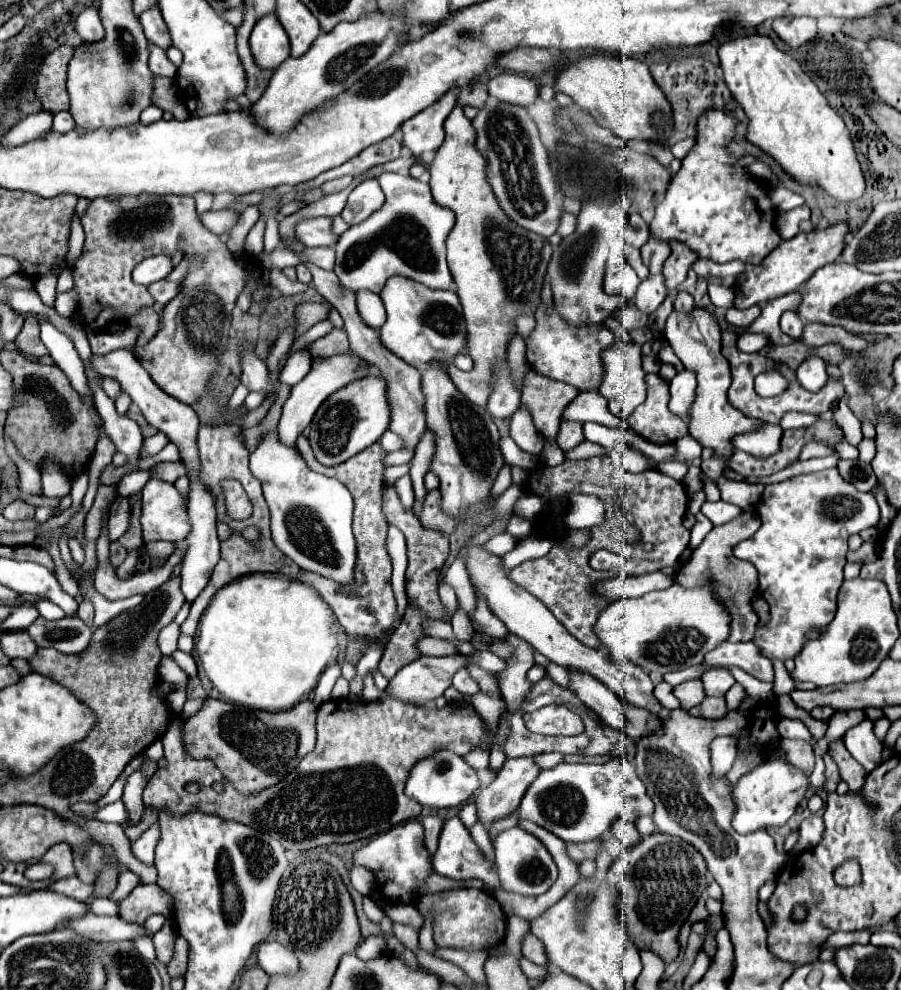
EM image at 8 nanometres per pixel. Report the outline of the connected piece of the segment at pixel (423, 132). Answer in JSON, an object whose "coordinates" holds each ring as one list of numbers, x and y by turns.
{"coordinates":[[449,90,433,106,409,118,409,122,401,126,403,146,407,146,409,152,417,152,415,156,421,156,427,150,437,150,443,144,443,122,455,104,455,90]]}

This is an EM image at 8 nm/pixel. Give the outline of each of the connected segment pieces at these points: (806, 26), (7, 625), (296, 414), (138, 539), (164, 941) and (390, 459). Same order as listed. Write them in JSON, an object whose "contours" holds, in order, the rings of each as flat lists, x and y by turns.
{"contours":[[[777,18,773,22,773,30,789,48,805,46,817,36,817,26,813,18]],[[17,608,1,626,1,630,25,630,29,624,33,624,39,618,39,612,35,608]],[[353,352,325,358,323,362,313,366,311,372,297,386,293,386,289,398,283,404,283,414,281,414,281,420,279,420,279,426,277,426,277,436,279,436,281,444,295,448,295,442,297,442,299,434,311,424,311,418,317,412,317,408,321,406,321,402,327,400,335,390,343,388,345,384,349,384,349,382,353,382,361,376,367,376,367,372,361,372,361,370,365,370,365,366,359,360,359,356,353,354]],[[141,494,137,495,137,500,132,511,131,526,128,531,118,539,118,542,127,550,138,550,143,545,142,531,140,525,141,515]],[[167,920,163,924,163,928,153,936,153,942,155,942,155,950,157,950,157,958,167,964,173,956,173,942,177,938,177,928,175,928,175,922,173,920]],[[397,450,397,452,391,452,383,458,383,464,385,466,391,466,391,464,405,464,413,458,413,454,409,450]]]}

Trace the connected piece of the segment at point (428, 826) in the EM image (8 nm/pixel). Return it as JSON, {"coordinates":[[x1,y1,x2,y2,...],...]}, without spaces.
{"coordinates":[[425,816,421,822,425,826,425,846,427,846,427,852,429,852,429,856,433,856,435,850,437,850,437,842,439,842,439,832,441,832,443,820,437,818,437,816]]}

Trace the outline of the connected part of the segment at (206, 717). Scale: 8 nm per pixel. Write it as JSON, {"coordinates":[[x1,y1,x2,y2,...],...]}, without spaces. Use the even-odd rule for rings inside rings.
{"coordinates":[[207,698,201,710,185,720,183,744,191,758,215,762,241,794,259,794,281,782,315,748,315,718,317,706,311,700,285,712,265,712]]}

